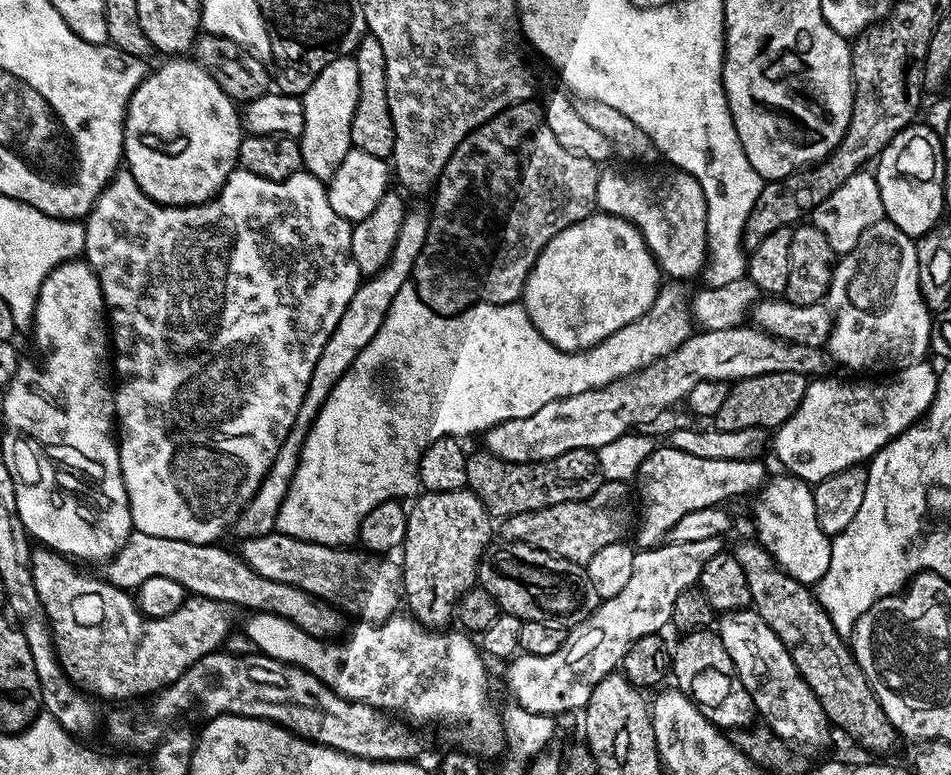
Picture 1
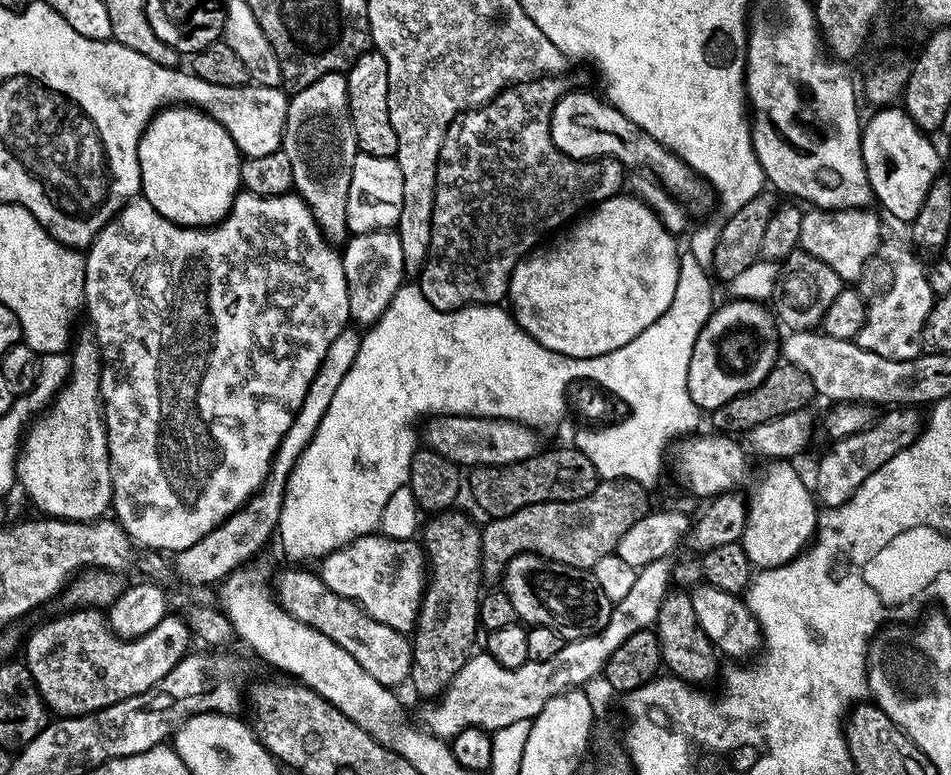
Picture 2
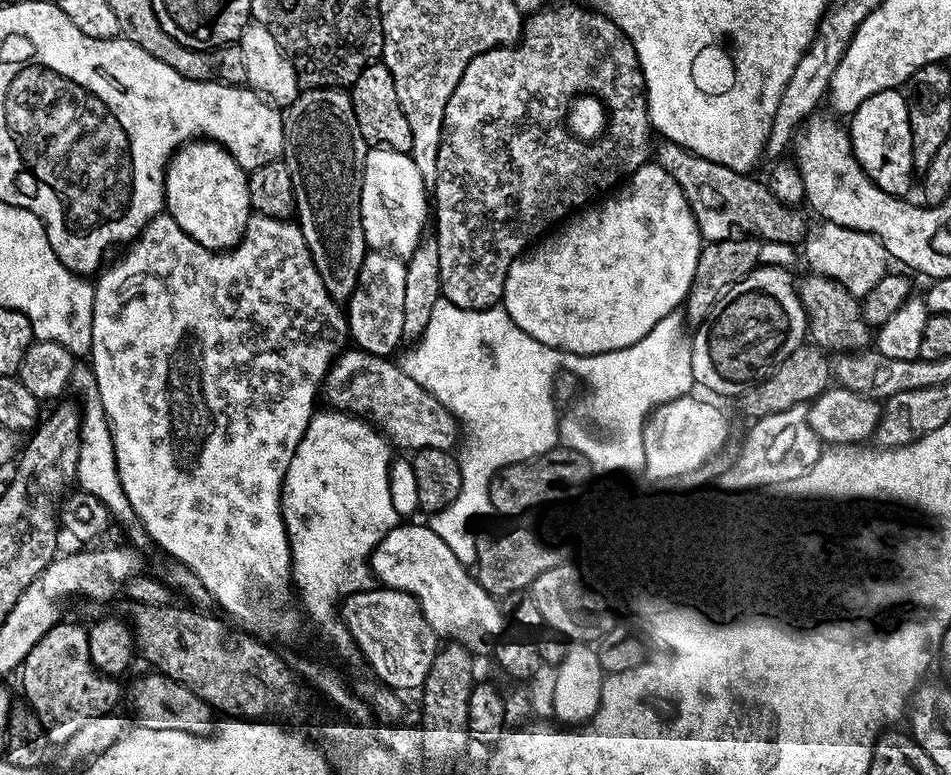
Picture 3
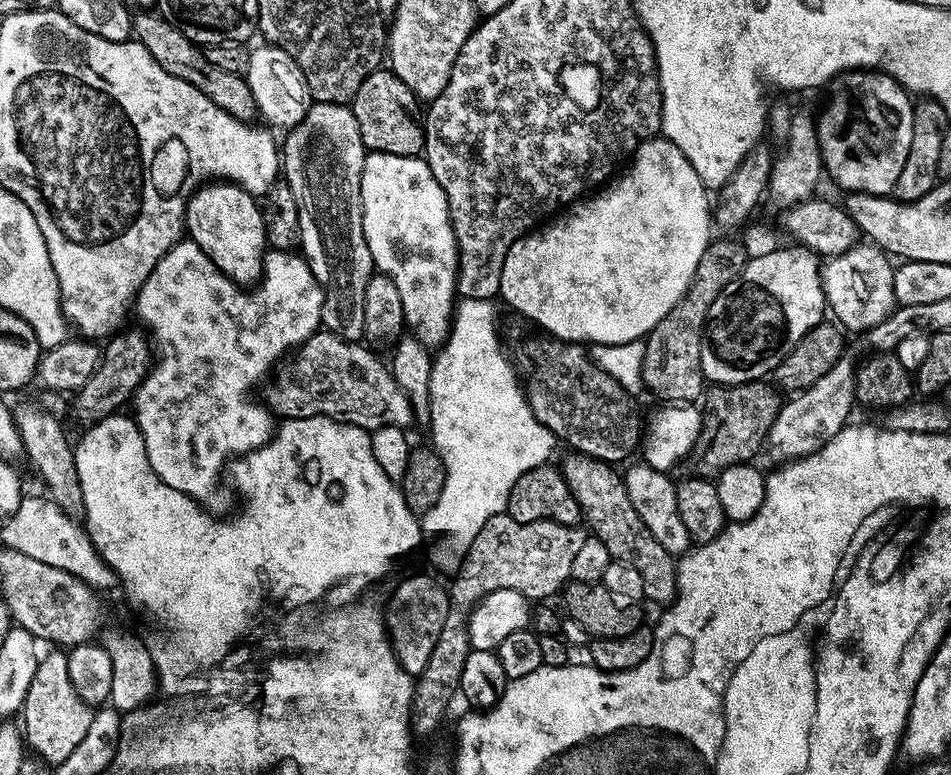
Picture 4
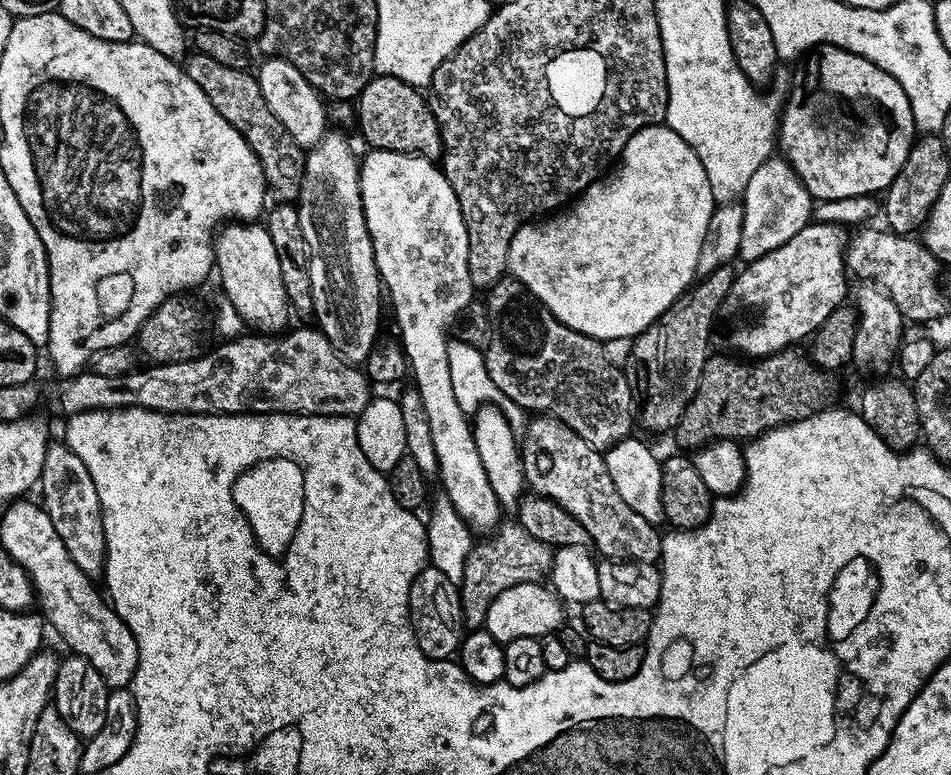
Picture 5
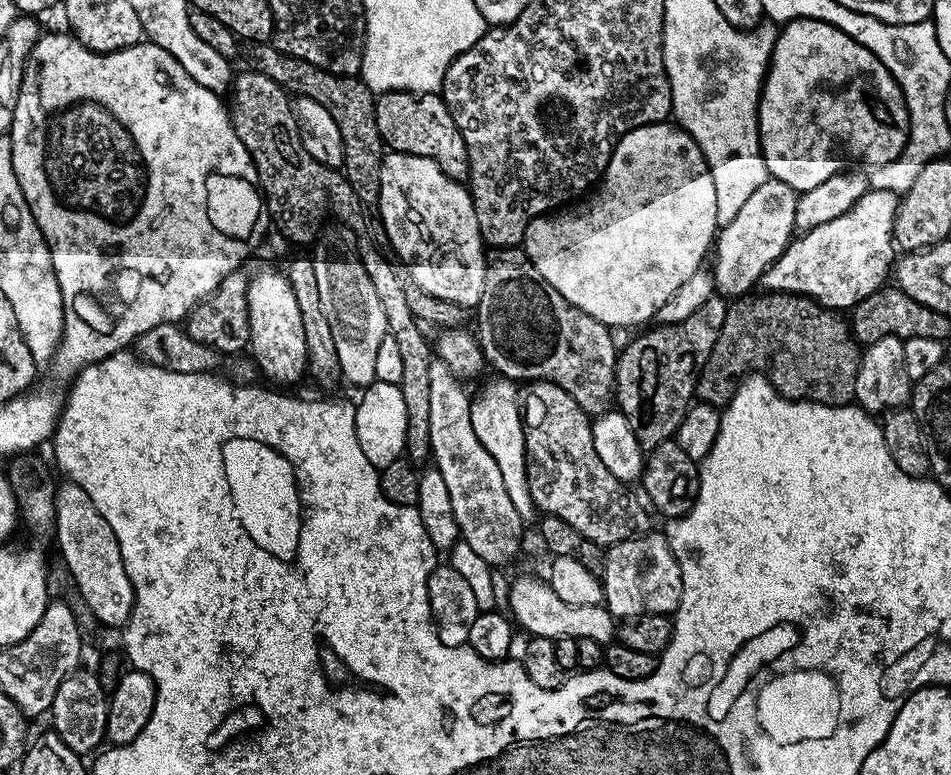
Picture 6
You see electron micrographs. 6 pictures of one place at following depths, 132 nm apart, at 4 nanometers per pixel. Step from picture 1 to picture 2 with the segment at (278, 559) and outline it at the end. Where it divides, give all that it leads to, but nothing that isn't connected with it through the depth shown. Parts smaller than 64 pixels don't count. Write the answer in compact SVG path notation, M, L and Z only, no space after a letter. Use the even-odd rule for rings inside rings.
M383 534L360 536L319 561L318 574L334 594L353 600L378 622L405 634L415 629L426 583L426 553L415 539L395 540Z

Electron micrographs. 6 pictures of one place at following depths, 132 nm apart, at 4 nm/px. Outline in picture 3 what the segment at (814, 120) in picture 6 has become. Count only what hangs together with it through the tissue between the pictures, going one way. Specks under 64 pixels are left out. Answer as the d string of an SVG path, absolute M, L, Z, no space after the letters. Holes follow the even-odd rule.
M886 89L866 98L856 112L851 114L850 121L852 153L858 158L864 173L886 194L897 198L907 197L907 192L914 188L914 169L905 93L897 89Z

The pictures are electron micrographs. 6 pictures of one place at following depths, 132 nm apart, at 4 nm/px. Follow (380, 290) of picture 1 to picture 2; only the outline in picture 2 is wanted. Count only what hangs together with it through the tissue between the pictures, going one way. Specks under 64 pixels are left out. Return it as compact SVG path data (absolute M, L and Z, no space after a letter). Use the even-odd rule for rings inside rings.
M349 326L330 342L330 350L326 350L326 358L318 366L310 386L306 390L306 398L302 400L302 406L296 411L294 422L290 422L290 430L282 438L278 450L272 459L272 470L262 487L256 491L243 508L239 508L230 518L226 518L217 528L212 528L210 534L206 534L194 546L186 546L175 553L174 572L188 583L188 586L216 586L228 579L231 572L243 569L245 565L263 550L268 544L268 539L277 535L282 524L284 511L284 491L288 485L288 479L296 462L306 450L306 446L314 438L318 430L318 422L326 414L330 402L334 399L342 378L350 374L354 366L354 358L358 358L358 350L362 339L361 333L355 327Z

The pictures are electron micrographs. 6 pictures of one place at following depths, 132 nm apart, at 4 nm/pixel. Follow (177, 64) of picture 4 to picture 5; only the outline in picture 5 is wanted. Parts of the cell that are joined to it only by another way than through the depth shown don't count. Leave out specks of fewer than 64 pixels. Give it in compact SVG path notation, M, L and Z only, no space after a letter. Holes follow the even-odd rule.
M196 52L187 57L186 71L198 86L202 86L202 94L210 98L214 110L234 126L242 134L242 138L254 150L258 162L264 171L264 182L269 193L276 195L280 202L292 202L299 197L300 179L304 173L305 153L286 134L286 126L274 118L274 114L266 106L266 98L262 98L260 83L251 71L242 68L222 66L222 62L214 62L214 58L206 58L206 54Z

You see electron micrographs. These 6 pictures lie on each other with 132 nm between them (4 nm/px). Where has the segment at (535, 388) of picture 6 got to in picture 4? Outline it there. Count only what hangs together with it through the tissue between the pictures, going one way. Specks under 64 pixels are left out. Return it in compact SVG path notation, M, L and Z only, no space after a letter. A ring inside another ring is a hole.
M568 454L562 463L562 471L574 498L580 503L583 519L592 527L591 535L600 540L609 551L612 560L621 560L634 566L644 579L645 597L659 606L667 606L676 599L676 560L658 544L654 535L646 528L638 511L631 505L623 479L611 463L593 460L590 456Z

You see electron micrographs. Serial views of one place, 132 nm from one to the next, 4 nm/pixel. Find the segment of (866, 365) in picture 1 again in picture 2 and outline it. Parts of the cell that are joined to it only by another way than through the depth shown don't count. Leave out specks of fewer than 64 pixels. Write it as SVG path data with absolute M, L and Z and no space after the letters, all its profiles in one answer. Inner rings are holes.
M888 242L881 243L875 254L866 262L864 273L860 275L858 281L858 291L866 298L866 311L864 324L856 335L856 343L874 354L880 354L882 358L905 360L921 355L924 323L934 303L932 284L928 281L923 266L906 249L899 248L896 244L888 244Z

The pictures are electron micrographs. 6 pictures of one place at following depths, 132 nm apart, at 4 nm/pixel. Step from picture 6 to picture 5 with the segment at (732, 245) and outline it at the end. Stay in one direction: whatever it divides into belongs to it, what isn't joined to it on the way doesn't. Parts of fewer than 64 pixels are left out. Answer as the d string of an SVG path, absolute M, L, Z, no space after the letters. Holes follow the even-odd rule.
M769 156L766 162L754 170L740 203L743 208L743 226L737 257L743 263L752 263L770 250L784 245L813 217L812 196L782 156Z

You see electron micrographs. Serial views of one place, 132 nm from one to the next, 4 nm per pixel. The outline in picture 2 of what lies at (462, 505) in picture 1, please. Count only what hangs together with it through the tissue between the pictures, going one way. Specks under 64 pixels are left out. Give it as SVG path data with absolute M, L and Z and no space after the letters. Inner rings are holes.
M437 512L423 525L422 547L430 571L426 576L424 595L420 598L420 613L411 633L412 674L410 684L424 698L439 698L450 686L458 670L473 655L476 632L480 628L480 597L482 569L480 567L481 529L464 512Z

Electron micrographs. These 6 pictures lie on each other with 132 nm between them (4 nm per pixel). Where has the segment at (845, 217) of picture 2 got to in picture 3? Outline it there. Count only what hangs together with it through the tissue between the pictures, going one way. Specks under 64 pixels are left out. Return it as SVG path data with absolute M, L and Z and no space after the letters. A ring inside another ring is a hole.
M824 222L821 225L821 228L813 236L811 233L802 244L803 259L804 256L808 259L808 264L812 267L809 269L815 275L828 276L831 280L837 280L857 298L863 298L867 292L874 290L874 286L878 286L881 278L889 275L890 257L878 237L870 232L850 230L846 226L837 224Z

